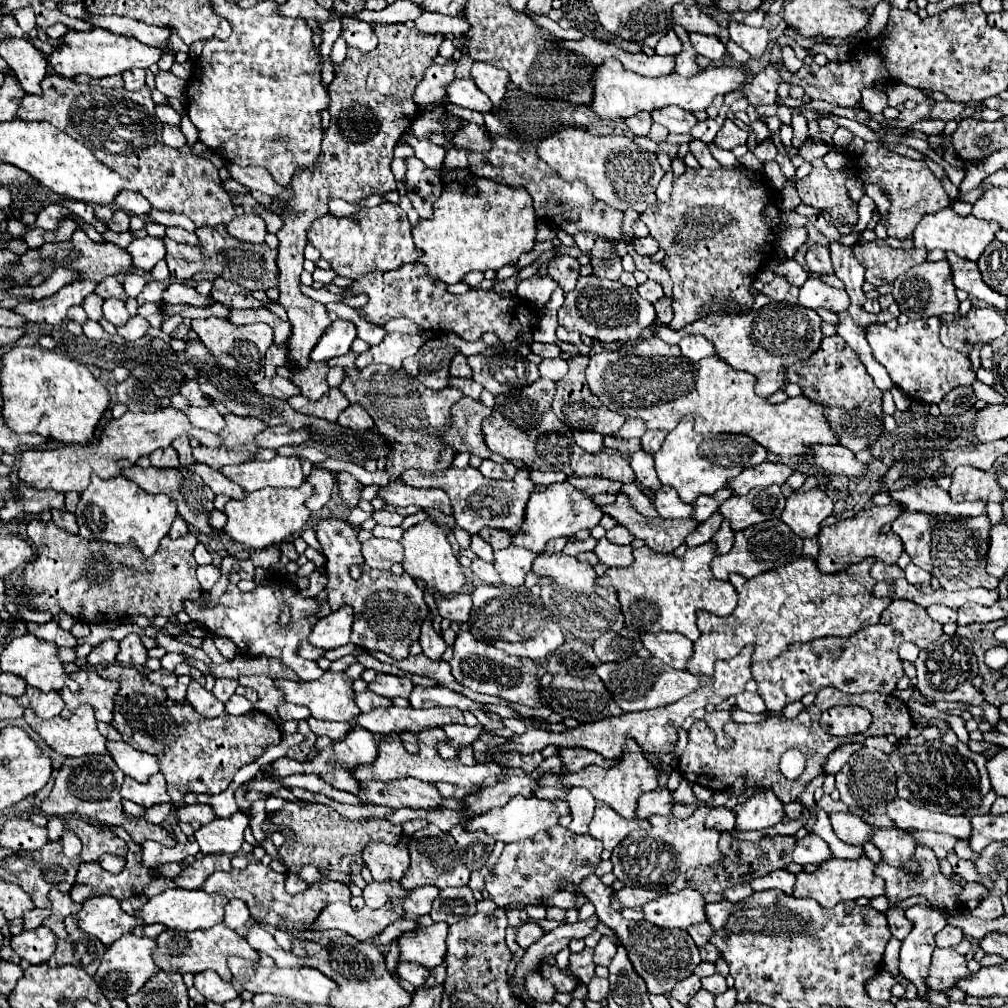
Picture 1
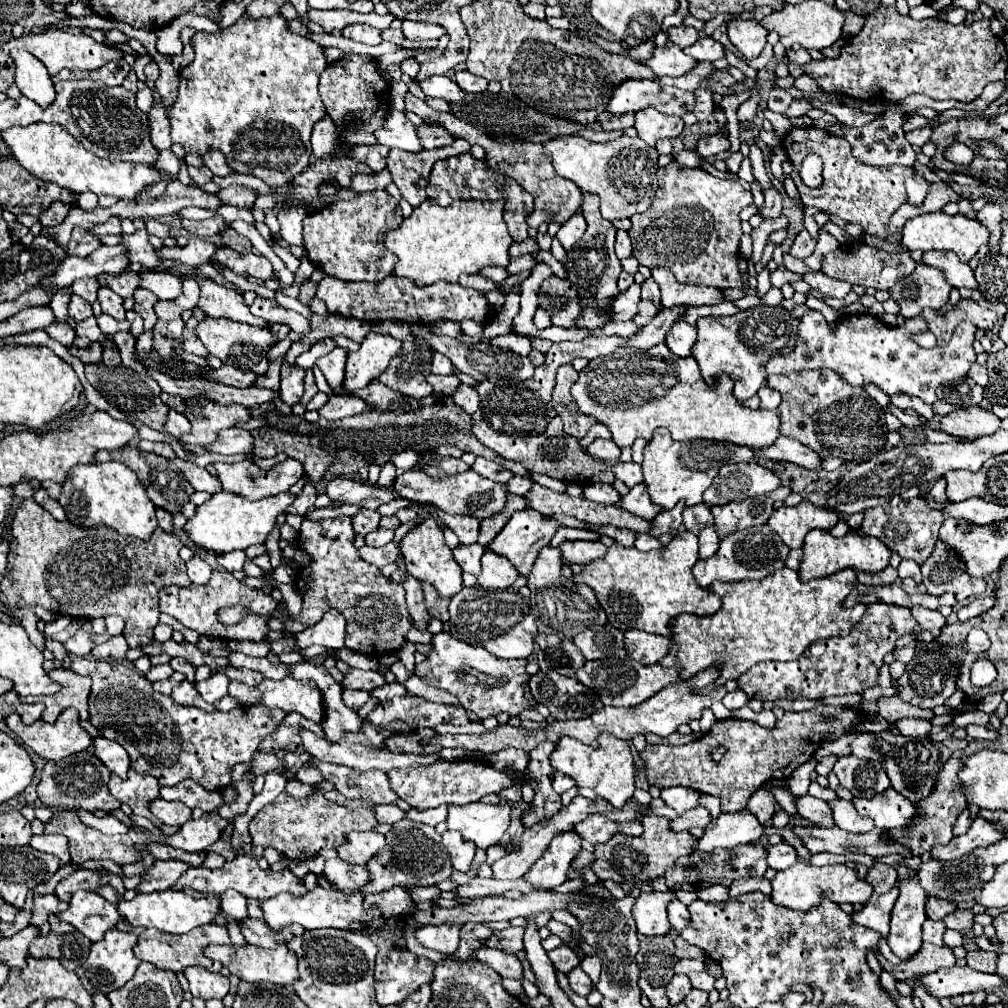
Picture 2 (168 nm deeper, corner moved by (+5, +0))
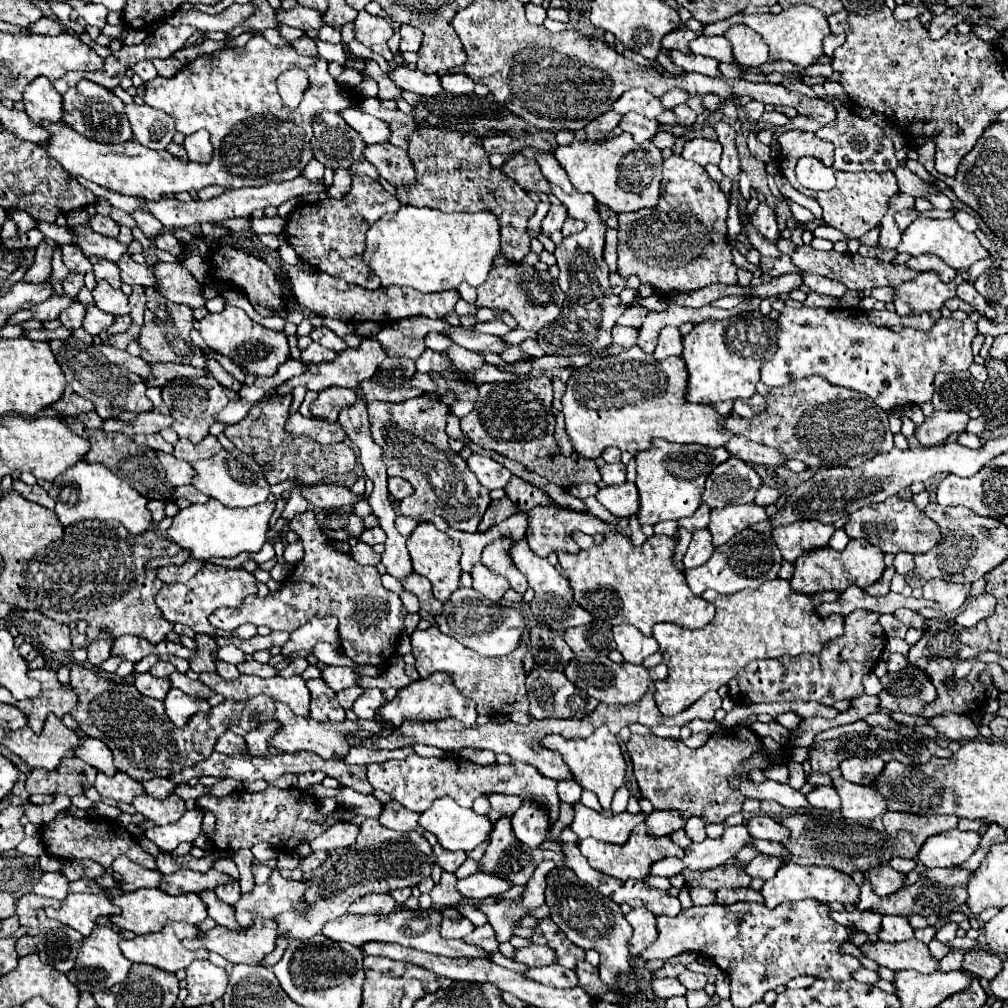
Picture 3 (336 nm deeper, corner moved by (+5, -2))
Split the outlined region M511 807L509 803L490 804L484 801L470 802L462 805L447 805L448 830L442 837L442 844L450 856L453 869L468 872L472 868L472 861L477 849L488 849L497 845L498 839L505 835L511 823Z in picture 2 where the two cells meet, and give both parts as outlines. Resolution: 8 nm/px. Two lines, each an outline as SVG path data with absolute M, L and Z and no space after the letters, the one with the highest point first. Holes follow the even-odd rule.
M484 801L462 805L447 805L448 830L455 831L465 842L472 842L476 848L488 849L497 845L511 823L509 803L490 804Z
M446 830L441 837L442 844L450 856L453 869L463 873L470 871L477 850L476 845L472 842L465 842L459 833L451 830Z

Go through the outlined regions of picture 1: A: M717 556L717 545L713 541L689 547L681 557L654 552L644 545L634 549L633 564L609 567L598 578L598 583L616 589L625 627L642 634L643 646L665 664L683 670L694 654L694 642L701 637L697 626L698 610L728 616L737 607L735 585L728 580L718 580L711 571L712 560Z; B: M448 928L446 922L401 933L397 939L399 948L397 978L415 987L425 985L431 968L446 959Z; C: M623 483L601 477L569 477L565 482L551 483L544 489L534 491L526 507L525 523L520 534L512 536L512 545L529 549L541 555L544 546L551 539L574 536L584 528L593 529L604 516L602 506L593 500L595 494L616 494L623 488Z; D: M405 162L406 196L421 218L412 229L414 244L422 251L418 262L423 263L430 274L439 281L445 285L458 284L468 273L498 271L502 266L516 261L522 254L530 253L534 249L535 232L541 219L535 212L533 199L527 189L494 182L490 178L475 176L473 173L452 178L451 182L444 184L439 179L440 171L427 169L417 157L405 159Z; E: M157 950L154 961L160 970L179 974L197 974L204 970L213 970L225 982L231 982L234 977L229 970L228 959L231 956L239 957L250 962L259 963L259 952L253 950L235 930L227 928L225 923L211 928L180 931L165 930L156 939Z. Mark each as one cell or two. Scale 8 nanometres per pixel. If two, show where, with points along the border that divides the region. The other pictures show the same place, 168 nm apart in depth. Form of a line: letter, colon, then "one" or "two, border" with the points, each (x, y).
A: two, border (642, 635), (647, 632), (656, 633), (664, 630), (678, 631), (693, 643)
B: two, border (398, 962), (416, 962), (429, 971)
C: two, border (567, 481), (580, 489), (593, 495)
D: two, border (445, 184), (439, 196), (433, 202), (433, 213), (430, 218), (421, 219)
E: one

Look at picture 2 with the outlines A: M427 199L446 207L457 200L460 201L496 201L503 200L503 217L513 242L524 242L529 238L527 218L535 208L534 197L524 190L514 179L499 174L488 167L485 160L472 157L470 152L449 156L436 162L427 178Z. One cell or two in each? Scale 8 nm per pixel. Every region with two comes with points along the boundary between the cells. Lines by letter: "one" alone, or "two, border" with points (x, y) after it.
A: one

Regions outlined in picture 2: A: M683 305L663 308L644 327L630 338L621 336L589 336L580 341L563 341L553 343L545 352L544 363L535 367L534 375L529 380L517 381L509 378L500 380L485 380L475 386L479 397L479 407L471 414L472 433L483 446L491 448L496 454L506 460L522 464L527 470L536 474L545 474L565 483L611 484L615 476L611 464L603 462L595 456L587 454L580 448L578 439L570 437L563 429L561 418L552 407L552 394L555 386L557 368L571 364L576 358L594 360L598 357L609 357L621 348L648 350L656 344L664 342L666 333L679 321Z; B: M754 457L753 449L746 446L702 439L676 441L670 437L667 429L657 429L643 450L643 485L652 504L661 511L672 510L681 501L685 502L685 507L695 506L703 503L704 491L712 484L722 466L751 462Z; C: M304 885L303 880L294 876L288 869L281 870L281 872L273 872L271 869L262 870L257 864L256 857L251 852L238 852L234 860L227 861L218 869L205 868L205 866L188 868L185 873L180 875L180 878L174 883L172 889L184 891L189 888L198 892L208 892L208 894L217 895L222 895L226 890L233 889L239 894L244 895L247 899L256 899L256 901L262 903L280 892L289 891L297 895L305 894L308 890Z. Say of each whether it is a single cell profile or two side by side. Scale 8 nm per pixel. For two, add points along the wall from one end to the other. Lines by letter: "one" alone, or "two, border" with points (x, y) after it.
A: one
B: one
C: one

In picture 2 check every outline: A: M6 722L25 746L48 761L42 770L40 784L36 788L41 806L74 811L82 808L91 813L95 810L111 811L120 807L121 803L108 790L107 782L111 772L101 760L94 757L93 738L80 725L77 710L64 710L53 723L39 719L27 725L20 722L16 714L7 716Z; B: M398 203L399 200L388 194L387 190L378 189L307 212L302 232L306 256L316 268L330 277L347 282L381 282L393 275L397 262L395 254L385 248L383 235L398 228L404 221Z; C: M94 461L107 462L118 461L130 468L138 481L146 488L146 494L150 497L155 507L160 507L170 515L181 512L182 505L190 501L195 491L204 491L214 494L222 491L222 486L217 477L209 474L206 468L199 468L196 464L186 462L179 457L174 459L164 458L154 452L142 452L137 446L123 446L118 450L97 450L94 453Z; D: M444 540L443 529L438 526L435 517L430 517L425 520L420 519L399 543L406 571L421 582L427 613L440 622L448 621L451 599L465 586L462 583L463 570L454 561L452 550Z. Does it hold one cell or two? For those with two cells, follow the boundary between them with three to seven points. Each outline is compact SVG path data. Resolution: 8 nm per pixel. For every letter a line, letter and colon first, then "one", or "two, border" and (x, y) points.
A: two, border (91, 747), (56, 761), (48, 761)
B: one
C: two, border (173, 459), (173, 463), (195, 490)
D: two, border (421, 582), (426, 581), (442, 597), (450, 599)

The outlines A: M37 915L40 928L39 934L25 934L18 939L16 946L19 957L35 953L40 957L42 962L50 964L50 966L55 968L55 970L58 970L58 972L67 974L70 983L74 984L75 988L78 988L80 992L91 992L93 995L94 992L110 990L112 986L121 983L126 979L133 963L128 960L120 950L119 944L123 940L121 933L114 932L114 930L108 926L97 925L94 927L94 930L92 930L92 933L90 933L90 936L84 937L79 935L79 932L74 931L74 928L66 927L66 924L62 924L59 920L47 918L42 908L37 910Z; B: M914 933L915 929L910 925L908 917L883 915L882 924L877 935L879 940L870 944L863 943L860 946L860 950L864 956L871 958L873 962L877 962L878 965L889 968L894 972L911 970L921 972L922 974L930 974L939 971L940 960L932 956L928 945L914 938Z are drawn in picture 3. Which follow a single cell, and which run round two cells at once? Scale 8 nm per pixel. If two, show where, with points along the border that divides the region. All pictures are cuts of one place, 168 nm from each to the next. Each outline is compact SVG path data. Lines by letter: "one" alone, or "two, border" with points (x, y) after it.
A: two, border (84, 937), (78, 945), (75, 963), (67, 973)
B: two, border (913, 938), (897, 942), (879, 940)

